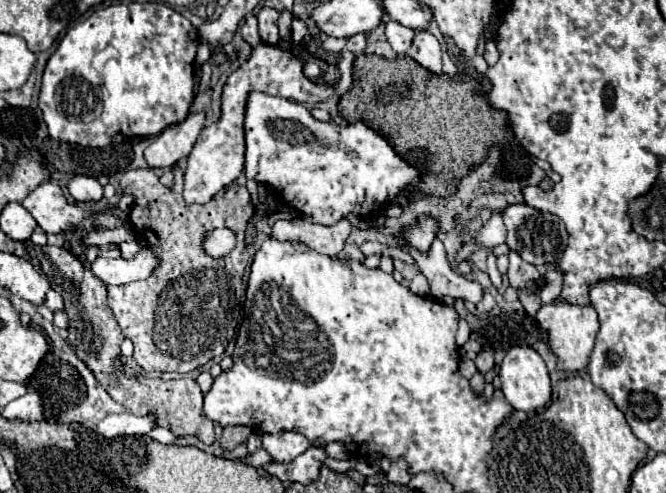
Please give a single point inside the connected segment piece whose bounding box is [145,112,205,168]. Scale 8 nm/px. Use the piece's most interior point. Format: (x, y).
(175, 142)

